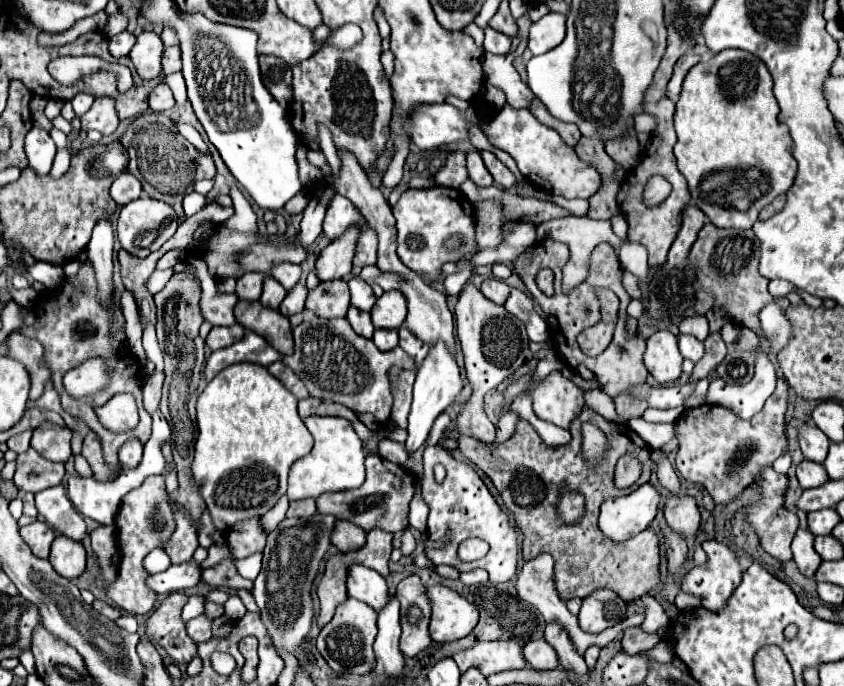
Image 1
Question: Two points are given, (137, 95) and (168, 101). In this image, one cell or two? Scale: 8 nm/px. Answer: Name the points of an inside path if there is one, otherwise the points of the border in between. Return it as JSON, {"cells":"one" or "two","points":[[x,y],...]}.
{"cells":"two","points":[[149,110],[148,98],[150,97],[152,90],[155,90],[161,83],[164,83]]}

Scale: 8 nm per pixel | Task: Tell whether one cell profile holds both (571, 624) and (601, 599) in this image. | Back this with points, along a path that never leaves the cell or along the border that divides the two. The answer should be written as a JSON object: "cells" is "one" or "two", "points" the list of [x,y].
{"cells":"two","points":[[577,615],[582,630],[585,630],[587,633],[599,634],[608,628],[613,628],[622,623],[622,620],[629,617],[630,613]]}

